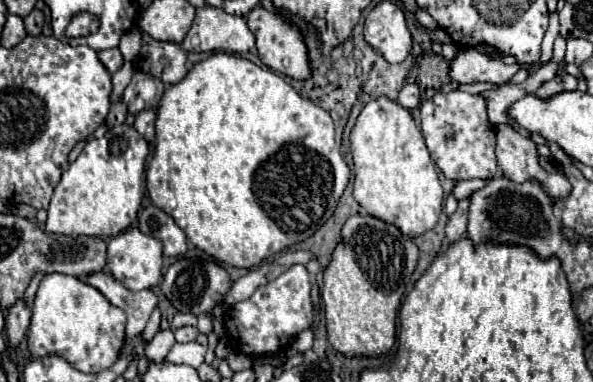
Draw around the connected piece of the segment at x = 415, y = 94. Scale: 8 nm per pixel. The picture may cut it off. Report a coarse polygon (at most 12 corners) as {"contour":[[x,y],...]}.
{"contour":[[403,85],[397,103],[415,109],[421,103],[417,85]]}

